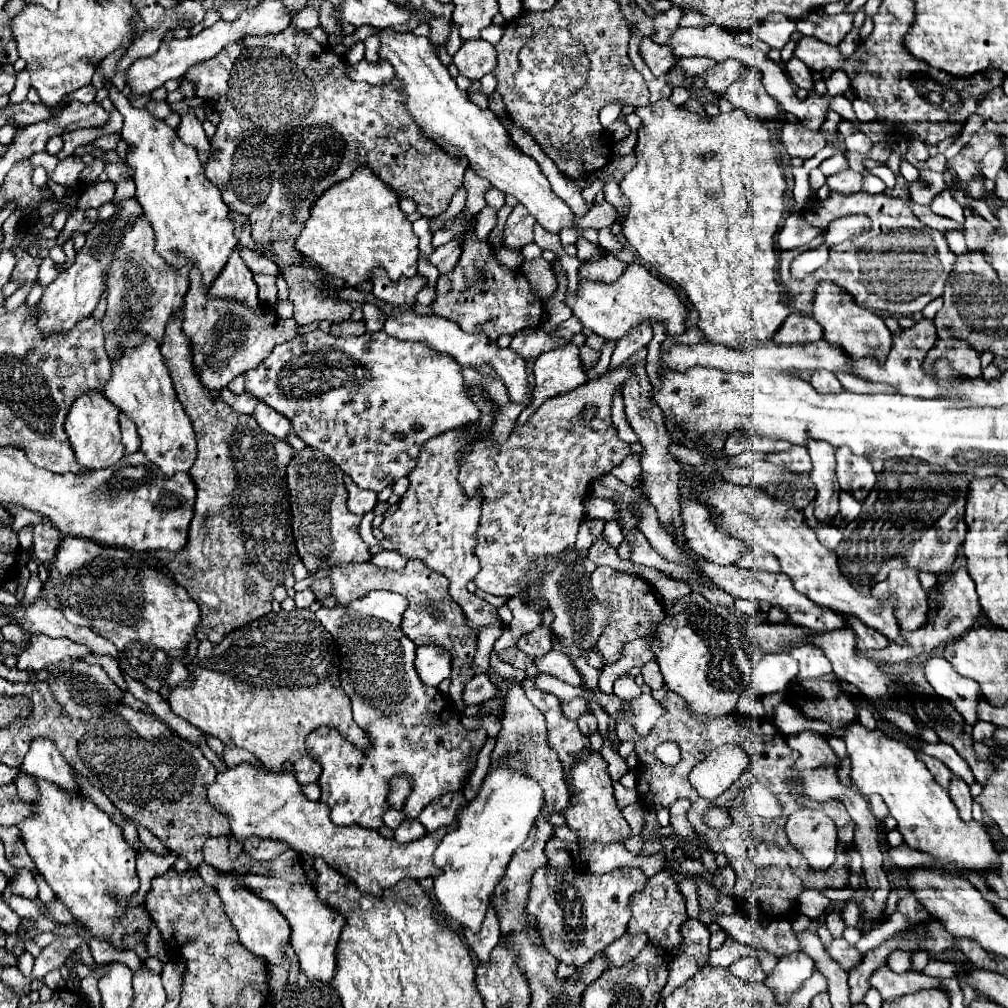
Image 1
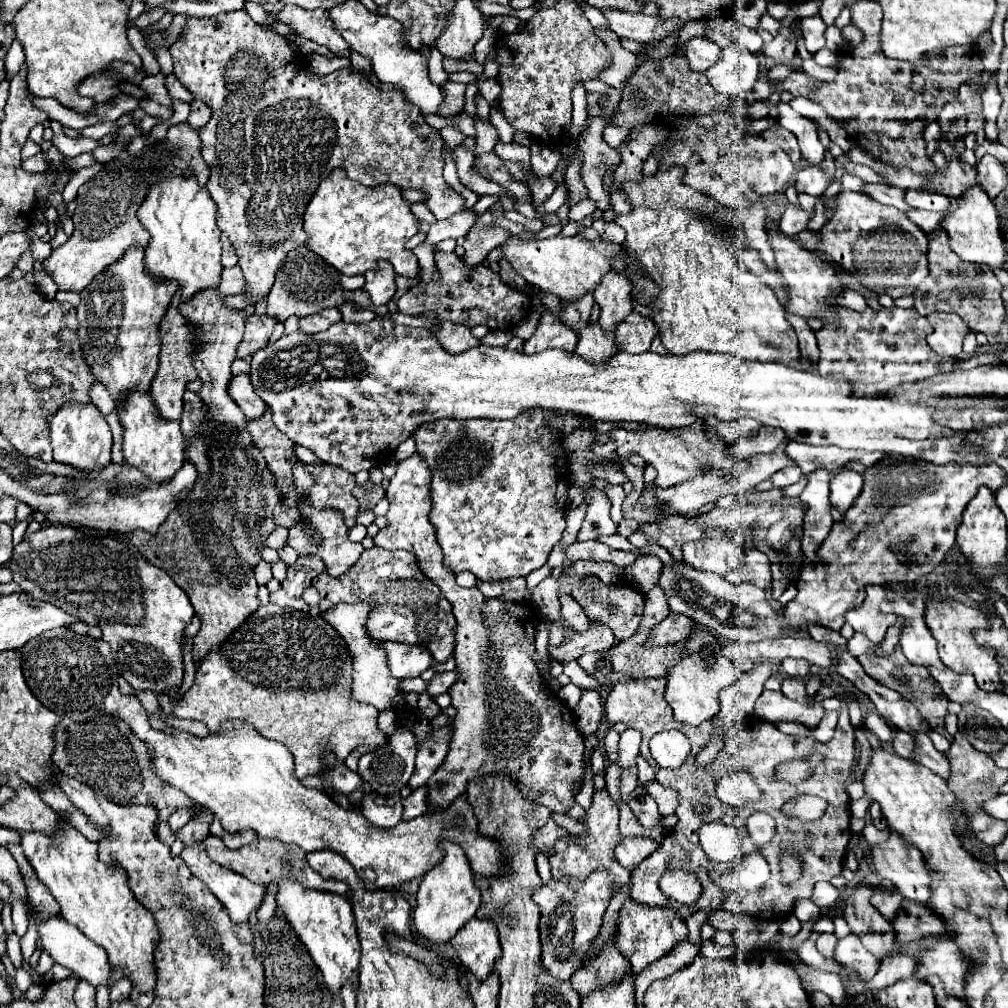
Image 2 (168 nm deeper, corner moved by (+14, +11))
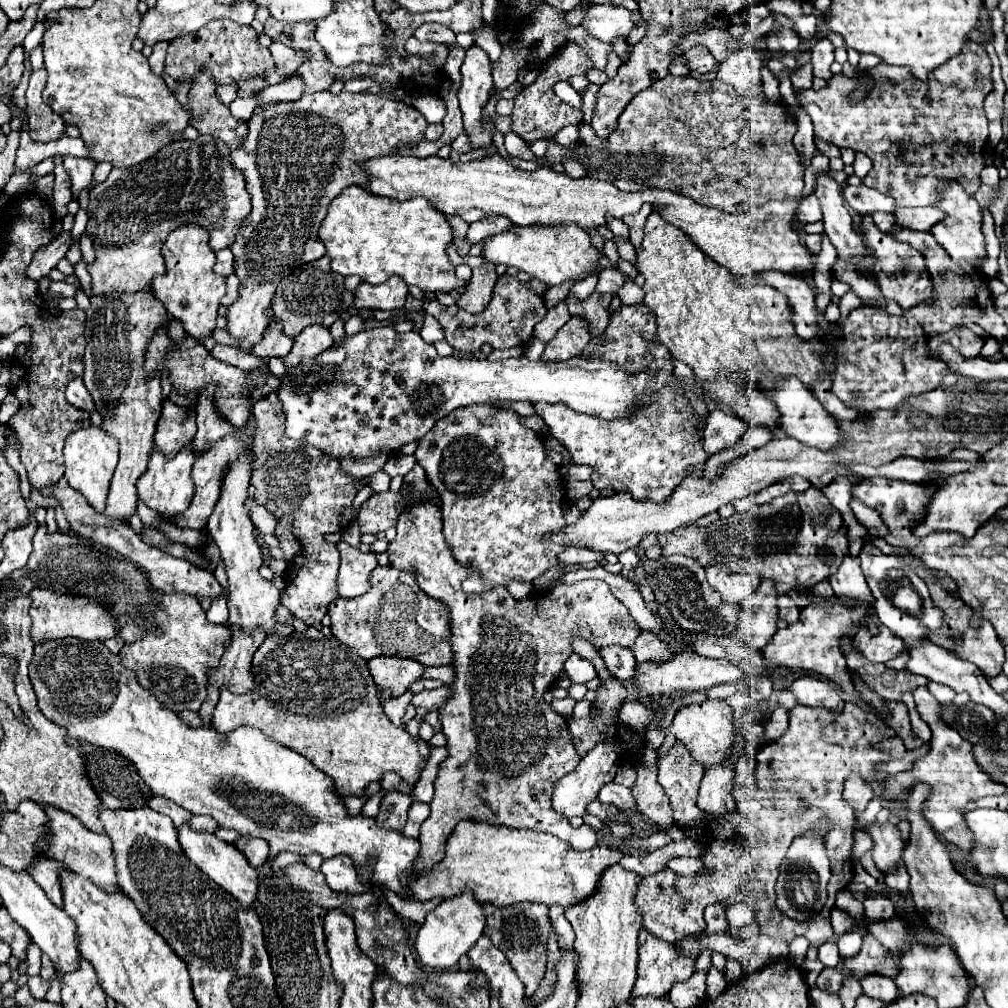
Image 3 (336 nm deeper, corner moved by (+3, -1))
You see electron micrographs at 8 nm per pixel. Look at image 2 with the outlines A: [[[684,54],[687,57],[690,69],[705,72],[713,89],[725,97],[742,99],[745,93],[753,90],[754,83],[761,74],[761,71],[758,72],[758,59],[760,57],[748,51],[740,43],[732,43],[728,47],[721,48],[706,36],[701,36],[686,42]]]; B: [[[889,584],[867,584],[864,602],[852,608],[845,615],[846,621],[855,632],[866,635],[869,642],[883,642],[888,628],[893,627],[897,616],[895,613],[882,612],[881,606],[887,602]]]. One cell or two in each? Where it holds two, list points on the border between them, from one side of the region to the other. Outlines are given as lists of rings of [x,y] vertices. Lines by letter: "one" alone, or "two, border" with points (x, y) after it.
A: two, border (722, 48), (718, 60), (704, 71)
B: one

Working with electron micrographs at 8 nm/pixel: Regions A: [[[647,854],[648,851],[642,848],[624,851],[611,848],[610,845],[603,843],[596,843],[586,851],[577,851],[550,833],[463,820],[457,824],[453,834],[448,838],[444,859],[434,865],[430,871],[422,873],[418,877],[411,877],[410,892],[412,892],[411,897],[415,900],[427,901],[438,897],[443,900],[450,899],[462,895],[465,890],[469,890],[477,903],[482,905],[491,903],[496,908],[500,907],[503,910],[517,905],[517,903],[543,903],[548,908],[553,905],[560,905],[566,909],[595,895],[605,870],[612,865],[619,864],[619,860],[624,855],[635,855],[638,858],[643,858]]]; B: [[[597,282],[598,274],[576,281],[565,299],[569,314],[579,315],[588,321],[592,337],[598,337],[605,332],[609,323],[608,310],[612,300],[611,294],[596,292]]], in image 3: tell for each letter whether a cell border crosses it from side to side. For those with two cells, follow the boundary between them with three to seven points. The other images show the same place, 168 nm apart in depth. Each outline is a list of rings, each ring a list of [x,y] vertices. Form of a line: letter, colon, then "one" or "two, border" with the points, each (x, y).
A: one
B: two, border (595, 292), (581, 299), (570, 294)

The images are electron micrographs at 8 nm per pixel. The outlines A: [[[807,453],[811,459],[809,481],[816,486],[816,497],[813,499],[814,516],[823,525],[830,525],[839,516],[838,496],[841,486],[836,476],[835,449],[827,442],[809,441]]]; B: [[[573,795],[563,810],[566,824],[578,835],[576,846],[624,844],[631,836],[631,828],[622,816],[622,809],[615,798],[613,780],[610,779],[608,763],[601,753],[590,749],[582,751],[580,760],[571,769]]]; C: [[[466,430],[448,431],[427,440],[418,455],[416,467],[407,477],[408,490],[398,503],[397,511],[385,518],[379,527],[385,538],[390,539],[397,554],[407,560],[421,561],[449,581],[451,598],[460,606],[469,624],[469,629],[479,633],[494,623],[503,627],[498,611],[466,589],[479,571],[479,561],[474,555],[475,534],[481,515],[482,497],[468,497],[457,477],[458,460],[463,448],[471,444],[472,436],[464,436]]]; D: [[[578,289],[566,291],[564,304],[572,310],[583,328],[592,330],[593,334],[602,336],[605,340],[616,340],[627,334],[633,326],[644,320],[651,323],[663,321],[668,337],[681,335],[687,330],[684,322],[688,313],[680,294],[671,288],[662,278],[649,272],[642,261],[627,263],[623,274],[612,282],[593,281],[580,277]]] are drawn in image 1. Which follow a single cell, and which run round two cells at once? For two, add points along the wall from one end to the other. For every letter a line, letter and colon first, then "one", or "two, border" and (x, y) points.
A: one
B: one
C: one
D: one

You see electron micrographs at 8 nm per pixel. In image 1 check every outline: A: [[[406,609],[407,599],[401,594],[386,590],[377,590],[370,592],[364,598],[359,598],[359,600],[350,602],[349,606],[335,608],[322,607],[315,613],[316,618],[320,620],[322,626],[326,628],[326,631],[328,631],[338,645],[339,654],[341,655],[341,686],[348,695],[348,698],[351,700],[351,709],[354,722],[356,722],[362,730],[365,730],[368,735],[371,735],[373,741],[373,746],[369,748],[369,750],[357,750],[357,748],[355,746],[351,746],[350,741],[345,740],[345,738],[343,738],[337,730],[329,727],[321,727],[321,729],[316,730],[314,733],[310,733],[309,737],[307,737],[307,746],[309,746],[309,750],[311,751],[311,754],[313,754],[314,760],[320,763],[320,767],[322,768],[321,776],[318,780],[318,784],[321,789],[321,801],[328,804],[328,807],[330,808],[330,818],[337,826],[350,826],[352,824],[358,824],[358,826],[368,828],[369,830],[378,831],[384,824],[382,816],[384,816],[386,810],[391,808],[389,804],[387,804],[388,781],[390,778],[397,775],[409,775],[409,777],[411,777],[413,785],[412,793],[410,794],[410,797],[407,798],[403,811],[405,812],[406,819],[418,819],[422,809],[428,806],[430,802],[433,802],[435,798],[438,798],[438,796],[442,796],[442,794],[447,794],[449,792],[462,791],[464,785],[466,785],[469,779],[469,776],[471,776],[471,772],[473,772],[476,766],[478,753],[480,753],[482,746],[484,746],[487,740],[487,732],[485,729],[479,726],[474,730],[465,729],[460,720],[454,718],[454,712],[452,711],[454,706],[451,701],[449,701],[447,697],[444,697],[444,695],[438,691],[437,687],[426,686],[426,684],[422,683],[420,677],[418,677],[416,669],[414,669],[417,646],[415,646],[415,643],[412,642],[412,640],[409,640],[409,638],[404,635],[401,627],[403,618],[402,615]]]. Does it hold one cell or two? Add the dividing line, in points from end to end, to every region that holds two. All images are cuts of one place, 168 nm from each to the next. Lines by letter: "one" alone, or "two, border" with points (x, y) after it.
A: one

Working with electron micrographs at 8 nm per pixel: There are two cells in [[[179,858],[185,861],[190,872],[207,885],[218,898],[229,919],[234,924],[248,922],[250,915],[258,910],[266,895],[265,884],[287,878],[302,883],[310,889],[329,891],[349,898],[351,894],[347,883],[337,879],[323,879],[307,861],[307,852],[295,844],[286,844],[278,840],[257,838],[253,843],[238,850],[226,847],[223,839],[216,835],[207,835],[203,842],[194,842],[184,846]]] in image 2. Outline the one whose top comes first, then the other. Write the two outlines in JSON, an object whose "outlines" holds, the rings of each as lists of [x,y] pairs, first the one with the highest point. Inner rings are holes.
{"outlines":[[[[207,835],[206,839],[203,839],[205,851],[208,854],[208,858],[211,861],[215,861],[218,865],[232,869],[235,873],[245,875],[250,881],[258,884],[267,884],[274,882],[274,880],[280,880],[280,878],[287,878],[298,883],[302,883],[305,887],[310,889],[317,889],[322,891],[329,891],[337,893],[338,895],[344,895],[349,898],[351,894],[350,887],[347,883],[337,881],[337,879],[323,879],[312,867],[310,867],[307,861],[307,852],[301,849],[301,847],[295,844],[286,844],[278,840],[266,840],[263,838],[257,838],[253,843],[246,845],[238,850],[231,850],[226,847],[223,839],[216,835]]],[[[194,842],[184,846],[183,849],[179,858],[185,861],[192,875],[200,878],[200,881],[207,885],[209,891],[218,898],[219,903],[228,912],[231,922],[234,924],[248,922],[250,915],[258,910],[264,901],[264,895],[266,895],[265,884],[252,882],[245,875],[235,873],[232,869],[227,869],[218,865],[215,861],[211,861],[205,851],[203,842]]]]}

